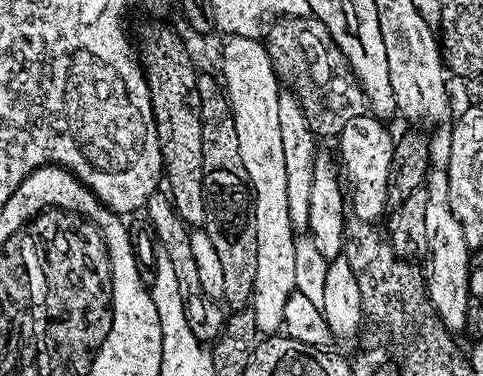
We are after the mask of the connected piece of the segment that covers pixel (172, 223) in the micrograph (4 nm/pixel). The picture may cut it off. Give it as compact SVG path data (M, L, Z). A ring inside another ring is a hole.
M157 190L148 199L147 212L149 216L147 219L150 221L151 227L156 227L156 234L161 242L160 246L174 266L174 275L178 281L178 294L182 294L186 322L190 326L190 330L194 330L194 338L198 338L201 342L215 342L224 329L226 312L217 301L209 298L206 290L202 290L202 281L198 279L198 266L194 263L194 254L190 254L189 229L173 208L171 199L163 191Z

